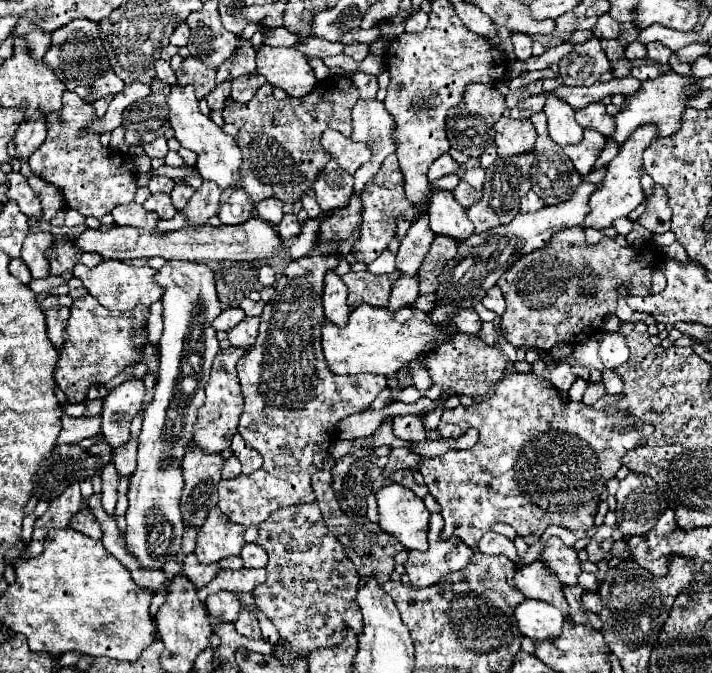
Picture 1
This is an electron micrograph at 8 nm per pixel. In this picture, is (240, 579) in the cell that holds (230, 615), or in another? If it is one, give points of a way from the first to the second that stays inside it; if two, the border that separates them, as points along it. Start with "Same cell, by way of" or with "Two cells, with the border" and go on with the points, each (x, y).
Two cells, with the border (205, 603), (209, 596), (217, 594), (217, 592), (222, 592), (223, 590), (226, 590), (227, 592), (233, 592), (233, 594), (236, 595)

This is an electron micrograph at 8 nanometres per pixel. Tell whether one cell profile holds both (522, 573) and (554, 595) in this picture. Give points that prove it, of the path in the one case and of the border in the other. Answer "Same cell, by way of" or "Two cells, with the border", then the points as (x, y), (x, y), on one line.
Same cell, by way of (536, 588)

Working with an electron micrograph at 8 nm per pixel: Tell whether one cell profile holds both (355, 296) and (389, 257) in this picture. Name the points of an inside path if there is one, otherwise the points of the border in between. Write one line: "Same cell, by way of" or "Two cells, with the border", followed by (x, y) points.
Two cells, with the border (366, 271), (371, 272), (371, 274), (376, 274), (377, 276), (383, 274), (393, 274), (393, 272), (396, 271)

